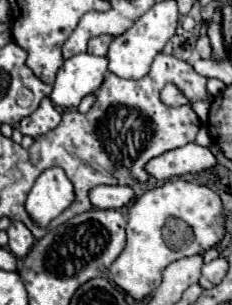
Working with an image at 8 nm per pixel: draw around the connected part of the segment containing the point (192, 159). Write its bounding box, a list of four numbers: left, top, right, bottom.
[145,143,215,181]

